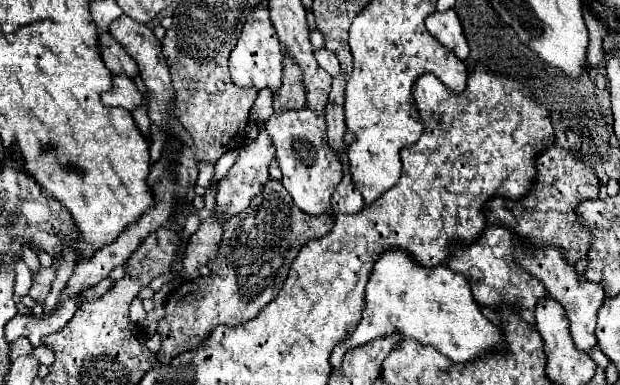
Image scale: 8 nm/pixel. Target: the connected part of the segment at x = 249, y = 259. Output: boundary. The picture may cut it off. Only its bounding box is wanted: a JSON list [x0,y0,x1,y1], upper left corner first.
[159,181,333,363]

